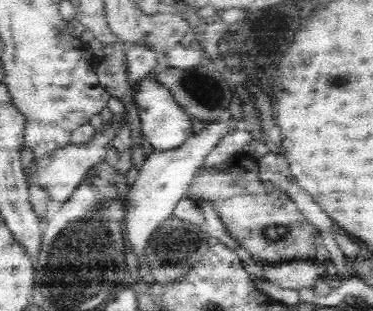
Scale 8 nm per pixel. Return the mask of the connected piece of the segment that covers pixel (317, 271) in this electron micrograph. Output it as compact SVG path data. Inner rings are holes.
M255 260L256 265L261 269L262 277L267 283L273 283L283 289L299 289L300 287L313 286L319 276L331 272L330 263L325 265L314 265L313 261L303 260L285 263L285 265L272 265L265 261ZM325 267L330 267L330 271L323 271Z

